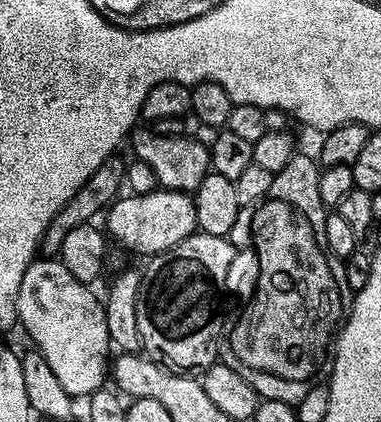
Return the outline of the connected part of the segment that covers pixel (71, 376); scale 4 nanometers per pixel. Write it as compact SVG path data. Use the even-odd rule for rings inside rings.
M35 259L24 271L24 283L20 283L18 292L18 319L21 328L26 328L28 336L34 340L33 348L48 359L48 367L60 379L60 387L75 399L103 388L108 381L108 362L112 357L112 346L106 322L106 306L93 293L91 286L85 281L76 279L68 267L64 267L58 259Z

